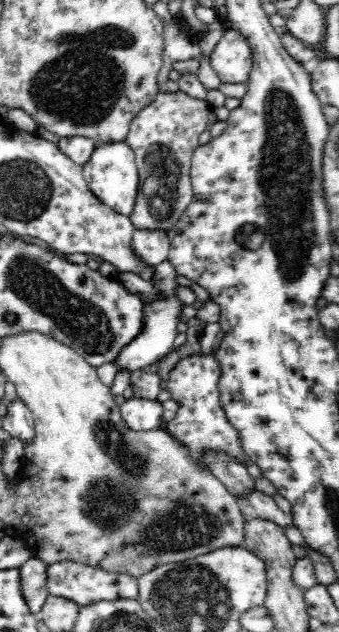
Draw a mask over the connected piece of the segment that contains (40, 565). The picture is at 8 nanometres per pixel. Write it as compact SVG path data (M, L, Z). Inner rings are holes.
M32 557L19 568L19 575L29 609L38 616L51 595L47 588L47 564L42 559Z

